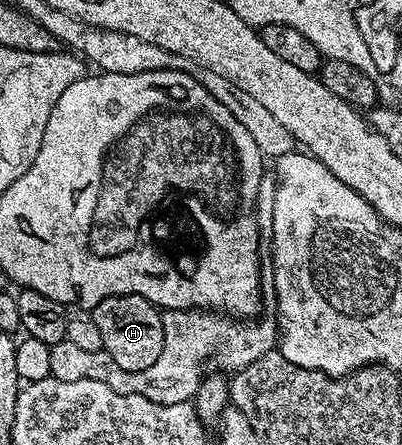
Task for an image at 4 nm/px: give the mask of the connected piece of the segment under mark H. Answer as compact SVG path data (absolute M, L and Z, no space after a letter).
M137 294L110 296L101 302L97 302L97 306L90 309L90 314L93 322L97 322L97 331L101 334L103 351L107 352L113 362L117 362L117 365L121 366L121 369L129 371L146 370L160 357L162 344L165 342L162 333L163 312L145 298L141 298Z

